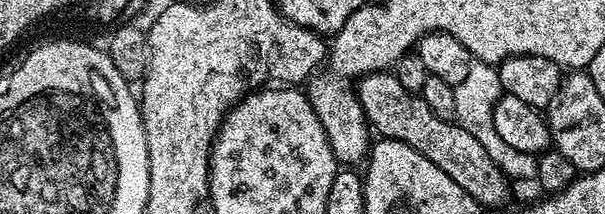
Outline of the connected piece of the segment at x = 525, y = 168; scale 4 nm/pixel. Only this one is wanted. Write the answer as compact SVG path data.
M478 61L472 62L465 81L461 81L461 85L455 87L457 97L455 119L462 127L469 129L469 133L473 133L473 137L477 137L477 141L481 141L481 145L485 145L485 153L489 153L493 162L506 173L508 180L530 179L531 181L536 178L538 173L538 158L505 145L505 141L501 141L497 129L493 129L493 109L504 93L498 66Z

